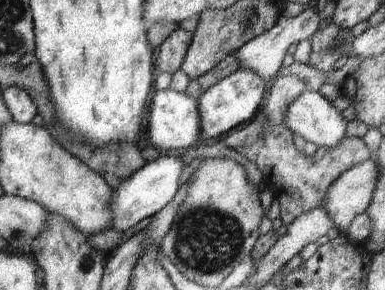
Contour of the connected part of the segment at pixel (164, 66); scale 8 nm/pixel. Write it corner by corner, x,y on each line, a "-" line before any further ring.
181,28
175,29
159,47
156,64
161,72
177,71
185,59
193,34

